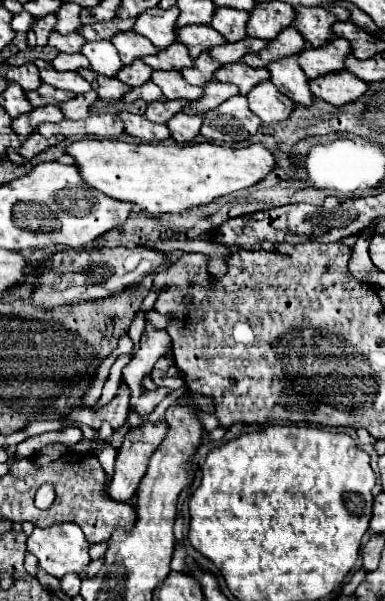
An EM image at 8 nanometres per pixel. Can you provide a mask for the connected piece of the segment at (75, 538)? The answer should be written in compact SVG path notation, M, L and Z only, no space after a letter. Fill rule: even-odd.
M71 522L53 524L49 528L35 526L27 540L27 550L35 554L39 566L55 578L63 578L69 572L81 572L91 560L87 548L89 542L83 530Z

